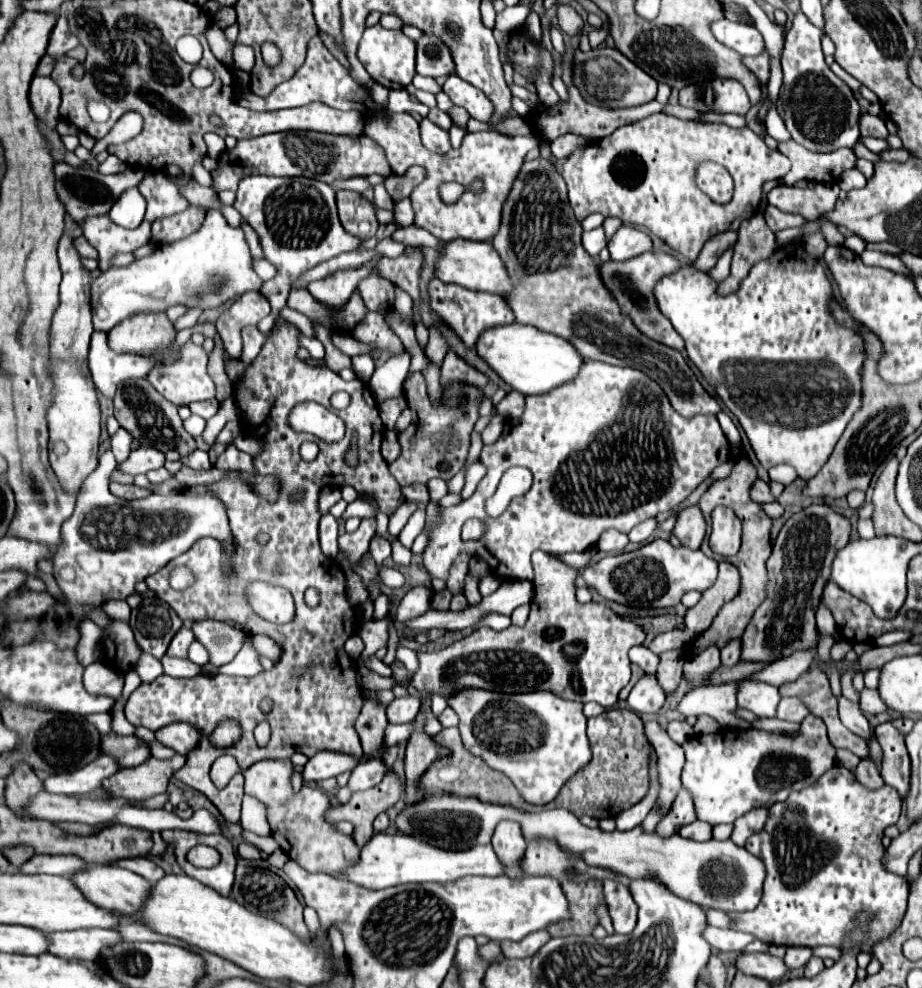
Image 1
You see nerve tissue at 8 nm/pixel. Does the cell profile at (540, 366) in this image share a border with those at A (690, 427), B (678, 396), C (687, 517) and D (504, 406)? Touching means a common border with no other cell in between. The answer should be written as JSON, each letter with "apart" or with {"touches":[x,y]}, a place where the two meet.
{"A":{"touches":[560,384]},"B":{"touches":[551,334]},"C":"apart","D":{"touches":[519,392]}}

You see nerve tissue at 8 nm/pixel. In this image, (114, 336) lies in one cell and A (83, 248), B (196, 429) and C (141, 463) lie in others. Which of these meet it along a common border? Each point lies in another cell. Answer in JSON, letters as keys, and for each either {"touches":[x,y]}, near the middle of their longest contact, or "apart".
{"A":"apart","B":"apart","C":"apart"}

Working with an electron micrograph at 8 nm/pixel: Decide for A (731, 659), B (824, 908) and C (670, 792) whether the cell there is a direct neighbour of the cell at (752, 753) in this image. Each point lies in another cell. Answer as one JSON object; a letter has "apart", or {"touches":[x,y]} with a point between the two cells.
{"A":"apart","B":{"touches":[802,788]},"C":{"touches":[683,765]}}

